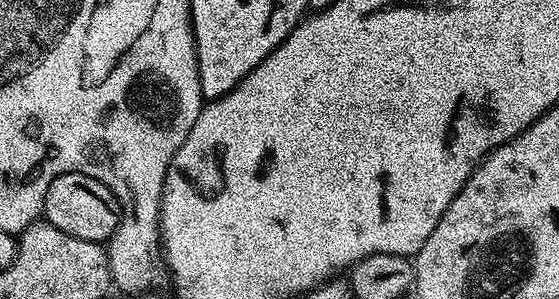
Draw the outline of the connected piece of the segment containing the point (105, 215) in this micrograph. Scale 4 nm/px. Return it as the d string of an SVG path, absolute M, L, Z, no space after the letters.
M78 169L63 173L51 181L45 198L43 219L44 222L55 225L55 229L71 233L71 237L105 245L118 234L117 226L120 223L122 226L123 208L115 193L107 189L107 185L99 182L92 173L85 172L84 175L83 171Z

